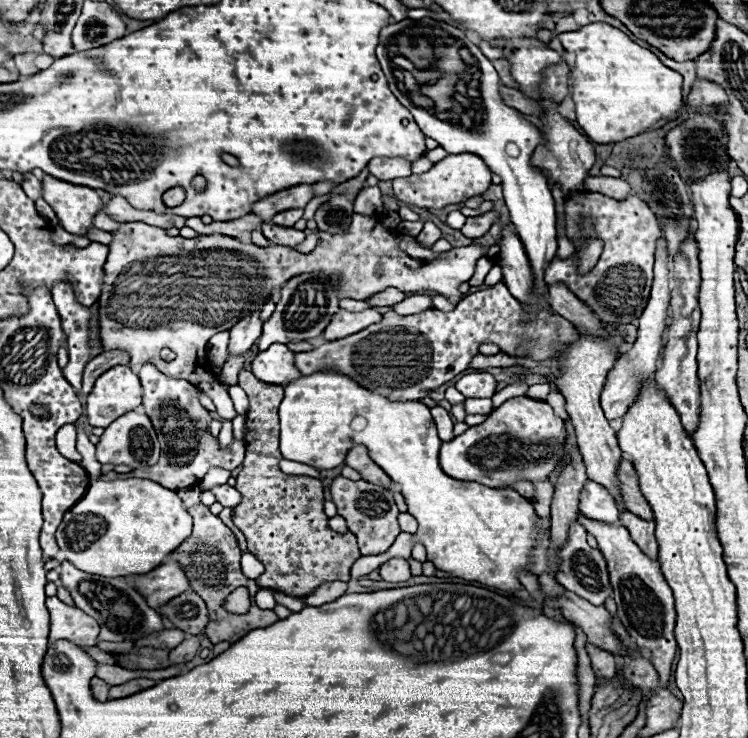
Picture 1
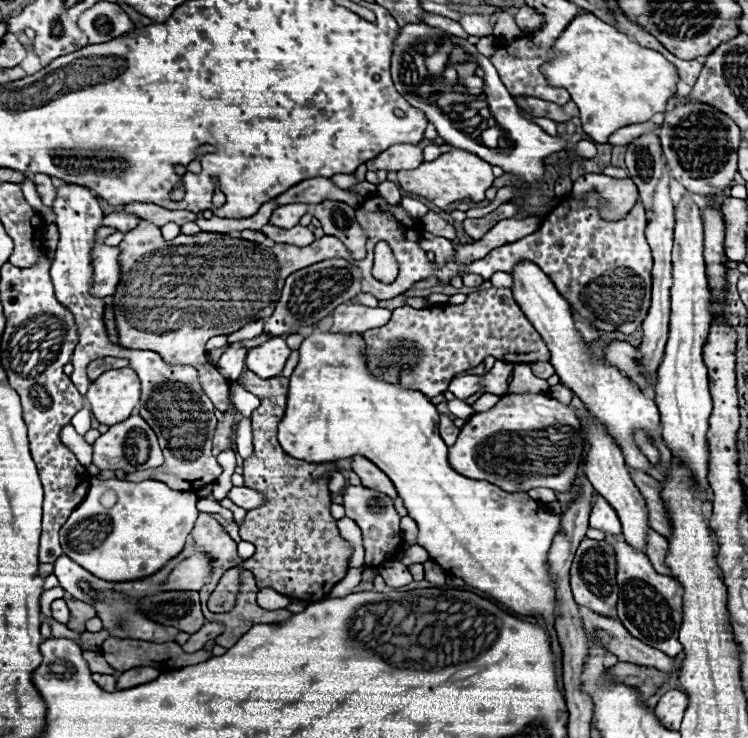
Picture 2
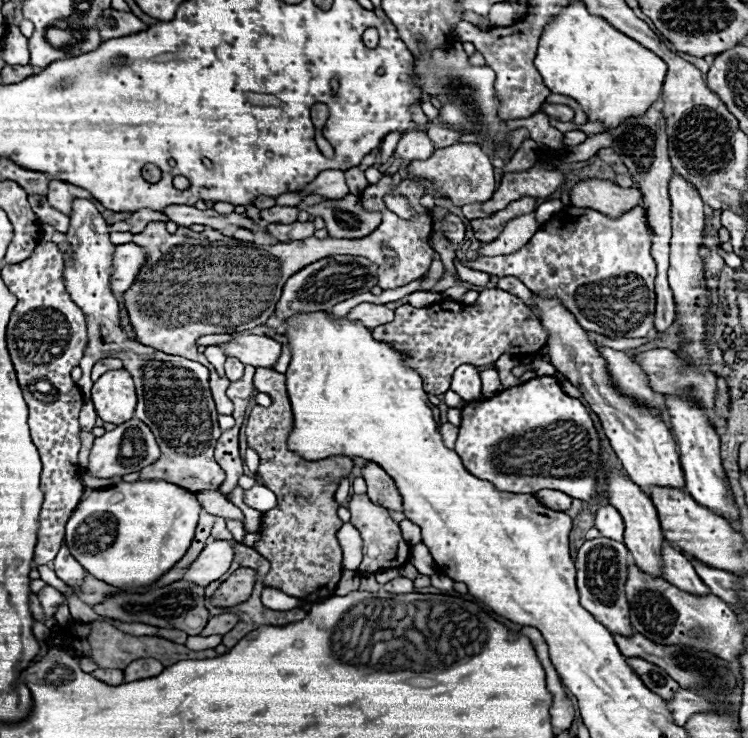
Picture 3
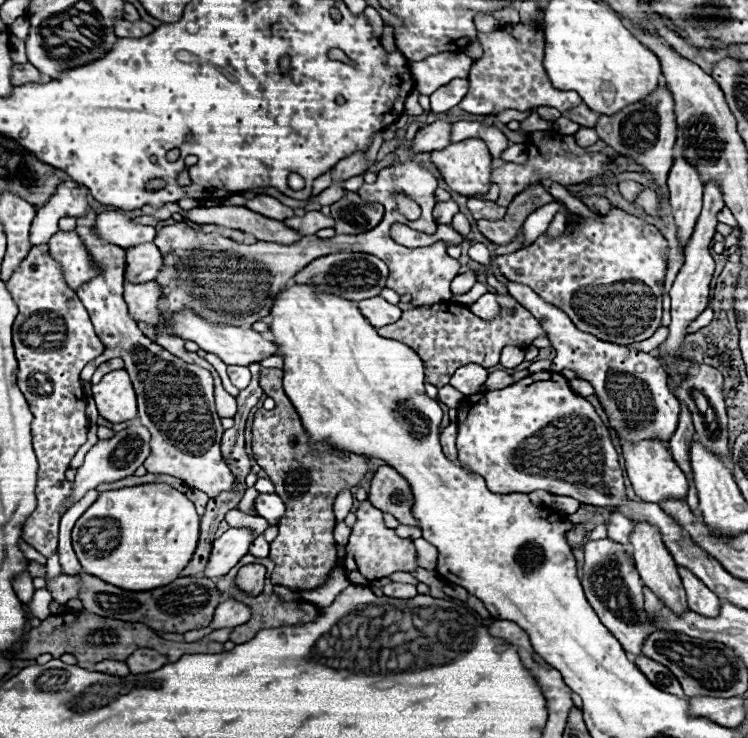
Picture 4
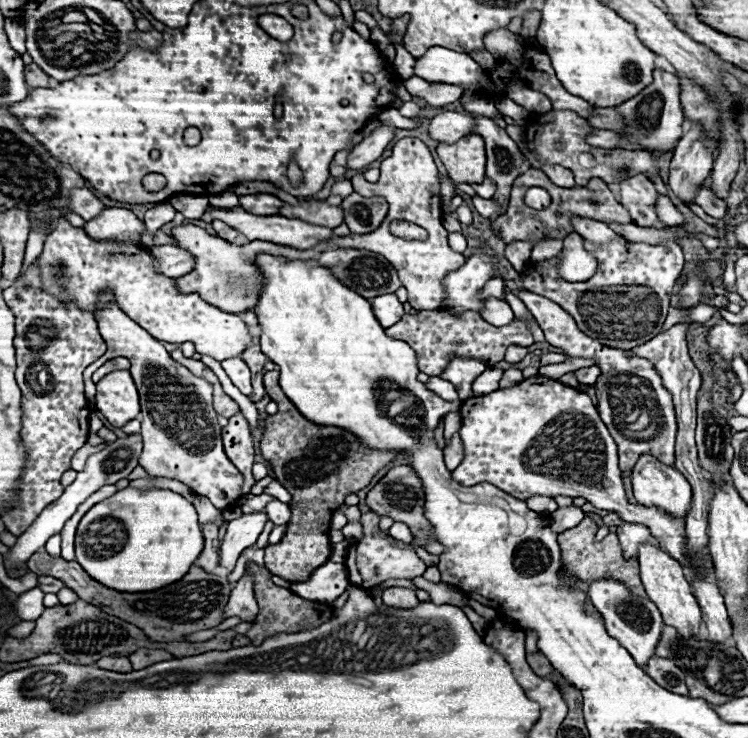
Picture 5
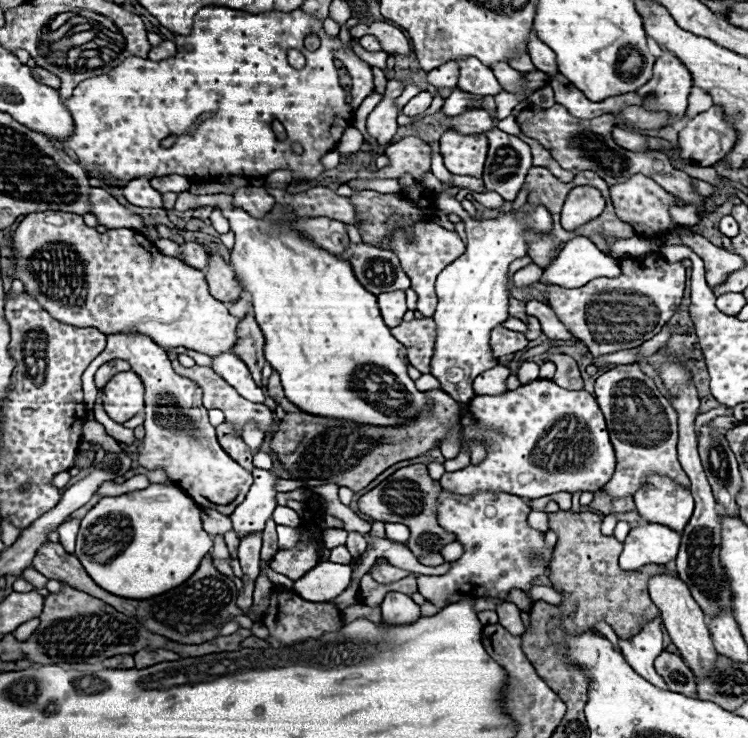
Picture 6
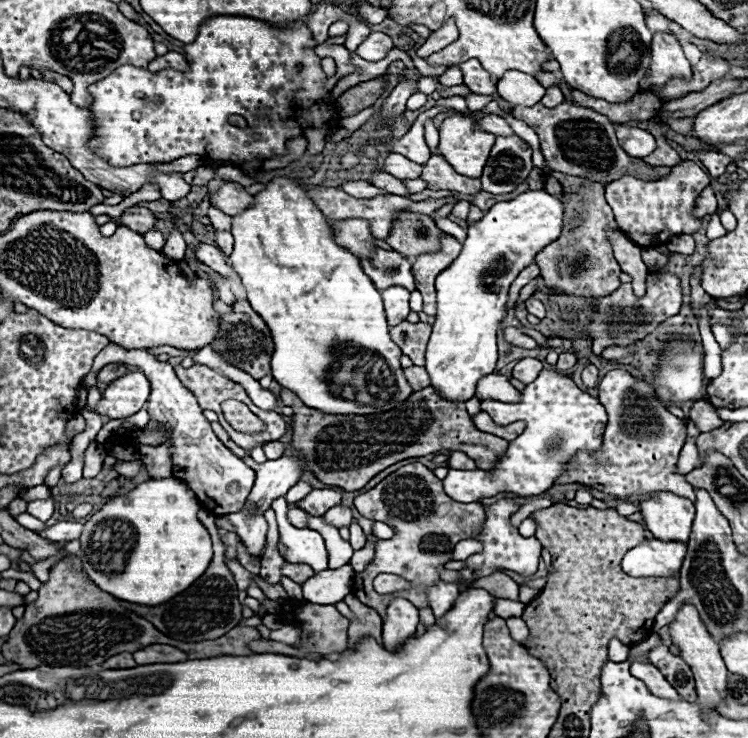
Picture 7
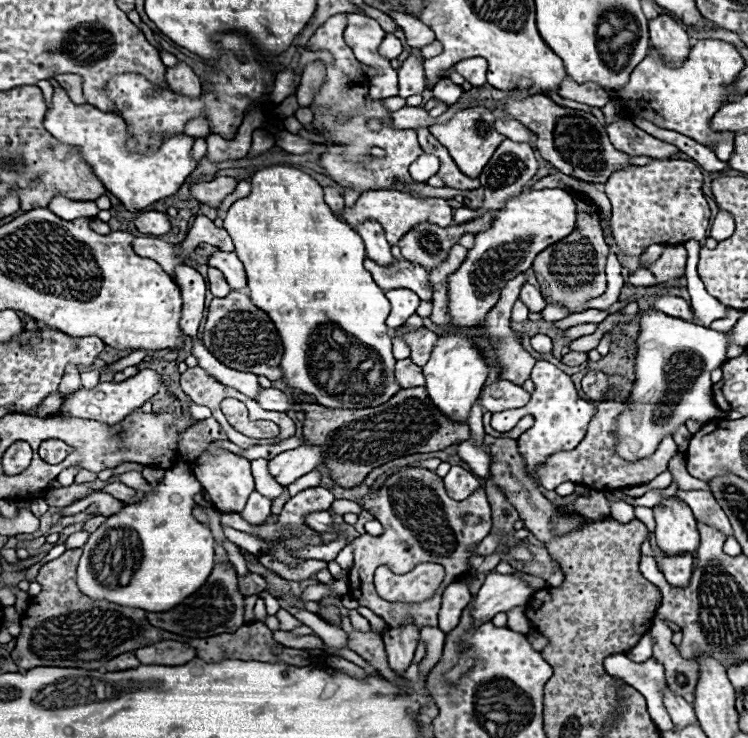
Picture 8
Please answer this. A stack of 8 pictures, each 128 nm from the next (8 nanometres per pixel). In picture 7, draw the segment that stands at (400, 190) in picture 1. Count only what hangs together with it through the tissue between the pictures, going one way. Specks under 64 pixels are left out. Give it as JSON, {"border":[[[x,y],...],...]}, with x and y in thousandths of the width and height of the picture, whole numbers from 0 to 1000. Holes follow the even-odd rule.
{"border":[[[620,154],[596,160],[588,168],[586,182],[586,206],[599,217],[599,222],[618,238],[642,241],[663,184],[644,179],[636,171],[636,160]]]}

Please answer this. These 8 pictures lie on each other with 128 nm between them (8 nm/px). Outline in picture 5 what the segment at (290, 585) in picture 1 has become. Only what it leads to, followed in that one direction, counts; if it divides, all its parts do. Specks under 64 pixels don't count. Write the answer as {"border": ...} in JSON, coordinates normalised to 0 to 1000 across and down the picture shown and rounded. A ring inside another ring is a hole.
{"border":[[[372,501],[353,507],[353,523],[358,537],[372,547],[372,561],[356,564],[353,569],[348,612],[364,631],[369,650],[390,669],[390,702],[382,726],[374,737],[361,737],[356,743],[356,770],[385,789],[406,789],[417,772],[441,756],[441,705],[463,669],[489,661],[497,648],[537,612],[497,610],[460,580],[436,580],[409,569],[372,523]]]}

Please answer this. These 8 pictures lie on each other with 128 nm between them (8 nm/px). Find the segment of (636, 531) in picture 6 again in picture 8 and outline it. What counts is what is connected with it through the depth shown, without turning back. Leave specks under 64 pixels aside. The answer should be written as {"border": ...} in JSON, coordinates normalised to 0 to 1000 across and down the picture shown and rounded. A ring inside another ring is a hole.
{"border":[[[869,734],[858,737],[858,751],[869,751],[880,759],[880,770],[882,775],[890,780],[890,786],[904,794],[904,797],[914,797],[920,794],[922,783],[925,783],[925,753],[922,751],[909,751],[909,753],[877,753],[869,743]]]}

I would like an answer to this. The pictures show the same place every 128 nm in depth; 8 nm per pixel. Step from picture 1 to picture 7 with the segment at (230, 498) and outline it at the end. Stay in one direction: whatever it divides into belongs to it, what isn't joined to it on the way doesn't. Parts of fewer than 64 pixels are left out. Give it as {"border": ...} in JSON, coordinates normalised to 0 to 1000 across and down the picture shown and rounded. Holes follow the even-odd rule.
{"border":[[[388,686],[388,691],[385,691],[385,702],[388,702],[388,707],[390,707],[393,713],[406,715],[406,713],[412,713],[412,702],[414,702],[414,696],[406,694],[406,691],[401,691],[401,688],[390,688],[390,686]]]}

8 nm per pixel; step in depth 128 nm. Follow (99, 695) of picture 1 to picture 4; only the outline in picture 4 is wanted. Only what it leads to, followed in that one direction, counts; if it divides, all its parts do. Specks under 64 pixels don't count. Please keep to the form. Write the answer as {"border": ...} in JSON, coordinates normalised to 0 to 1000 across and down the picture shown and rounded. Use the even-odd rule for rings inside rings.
{"border":[[[142,894],[142,897],[131,897],[126,900],[128,911],[142,911],[150,916],[171,916],[174,908],[168,902],[168,897],[155,897],[155,894]]]}

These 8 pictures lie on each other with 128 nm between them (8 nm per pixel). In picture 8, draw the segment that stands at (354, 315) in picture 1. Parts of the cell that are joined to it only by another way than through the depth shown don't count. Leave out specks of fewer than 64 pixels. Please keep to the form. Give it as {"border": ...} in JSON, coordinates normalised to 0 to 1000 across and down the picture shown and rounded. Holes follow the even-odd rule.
{"border":[[[543,390],[519,393],[516,404],[524,412],[524,423],[516,431],[516,439],[521,447],[529,447],[532,442],[537,442],[551,425],[556,425],[556,417],[561,415],[561,404],[551,398],[551,393],[543,393]]]}

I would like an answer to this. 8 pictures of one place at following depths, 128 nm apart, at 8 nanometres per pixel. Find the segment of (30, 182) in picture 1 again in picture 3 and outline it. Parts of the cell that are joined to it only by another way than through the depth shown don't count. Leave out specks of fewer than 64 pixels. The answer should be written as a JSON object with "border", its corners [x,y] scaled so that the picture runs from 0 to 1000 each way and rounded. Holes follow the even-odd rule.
{"border":[[[70,244],[67,255],[64,255],[64,276],[83,287],[83,290],[94,290],[96,287],[96,274],[102,271],[102,266],[96,263],[96,252],[91,247],[80,247],[80,244]]]}

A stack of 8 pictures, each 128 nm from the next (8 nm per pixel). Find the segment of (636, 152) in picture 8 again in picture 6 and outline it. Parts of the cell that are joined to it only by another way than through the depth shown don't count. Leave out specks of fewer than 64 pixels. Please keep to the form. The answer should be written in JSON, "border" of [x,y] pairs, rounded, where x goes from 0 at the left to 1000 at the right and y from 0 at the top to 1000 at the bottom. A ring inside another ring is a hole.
{"border":[[[821,173],[818,176],[818,187],[826,198],[845,203],[845,206],[864,206],[866,203],[866,192],[864,184],[856,179],[845,179],[845,176],[834,176],[834,173]]]}

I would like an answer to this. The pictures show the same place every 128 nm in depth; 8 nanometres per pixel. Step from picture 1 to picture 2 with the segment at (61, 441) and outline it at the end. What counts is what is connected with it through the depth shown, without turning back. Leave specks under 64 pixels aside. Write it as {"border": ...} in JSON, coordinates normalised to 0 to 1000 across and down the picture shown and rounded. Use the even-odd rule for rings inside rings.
{"border":[[[95,575],[83,580],[83,599],[102,615],[102,621],[104,621],[104,626],[110,631],[120,631],[123,629],[123,604],[112,596],[112,591],[107,591],[99,583]]]}

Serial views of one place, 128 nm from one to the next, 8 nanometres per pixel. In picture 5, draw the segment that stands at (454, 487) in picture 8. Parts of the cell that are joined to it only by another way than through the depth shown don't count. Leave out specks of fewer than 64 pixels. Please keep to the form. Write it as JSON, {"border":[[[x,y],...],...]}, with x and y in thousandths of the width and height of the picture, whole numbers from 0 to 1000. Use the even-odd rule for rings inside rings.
{"border":[[[711,509],[698,515],[695,520],[684,526],[668,526],[663,531],[655,531],[650,537],[634,537],[618,545],[615,550],[618,561],[618,580],[615,593],[620,599],[623,621],[618,629],[604,640],[604,650],[610,650],[618,659],[631,659],[642,653],[655,653],[666,659],[668,664],[684,669],[687,675],[706,678],[709,672],[765,672],[765,675],[783,675],[797,688],[824,694],[834,707],[848,710],[864,710],[882,734],[888,734],[888,745],[904,756],[909,764],[920,767],[917,753],[917,732],[914,732],[914,705],[898,702],[890,694],[869,686],[856,683],[840,683],[832,645],[826,634],[826,610],[824,602],[807,577],[807,572],[799,564],[797,550],[791,547],[789,537],[783,531],[773,531],[767,526],[759,526],[749,520],[746,515],[735,515],[727,509]],[[741,572],[741,577],[735,577]],[[733,580],[733,596],[717,596],[727,588]]]}

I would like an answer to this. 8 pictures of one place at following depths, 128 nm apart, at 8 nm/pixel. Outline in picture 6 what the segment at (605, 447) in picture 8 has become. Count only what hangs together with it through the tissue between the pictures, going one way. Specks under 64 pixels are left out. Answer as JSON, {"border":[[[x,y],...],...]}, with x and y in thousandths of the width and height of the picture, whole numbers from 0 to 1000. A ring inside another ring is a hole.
{"border":[[[837,493],[813,501],[810,518],[797,526],[797,542],[807,558],[816,599],[824,610],[824,640],[807,656],[807,667],[816,675],[848,672],[866,642],[888,642],[904,656],[922,661],[920,645],[906,626],[906,561],[880,531],[874,518],[858,507],[853,493]]]}

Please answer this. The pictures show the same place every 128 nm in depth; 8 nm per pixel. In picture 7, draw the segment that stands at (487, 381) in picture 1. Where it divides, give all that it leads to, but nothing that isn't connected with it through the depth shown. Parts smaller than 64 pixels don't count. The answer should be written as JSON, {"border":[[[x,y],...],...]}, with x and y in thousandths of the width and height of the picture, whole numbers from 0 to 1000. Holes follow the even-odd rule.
{"border":[[[703,257],[687,271],[660,276],[644,298],[634,306],[626,306],[626,322],[615,347],[583,377],[586,393],[586,425],[583,439],[570,474],[570,501],[578,512],[578,523],[599,545],[623,545],[634,539],[636,520],[642,512],[652,509],[663,499],[666,472],[663,472],[663,447],[674,434],[674,412],[679,407],[679,390],[687,382],[690,371],[709,360],[717,344],[741,328],[754,309],[754,276],[749,268],[733,263],[730,257]]]}

